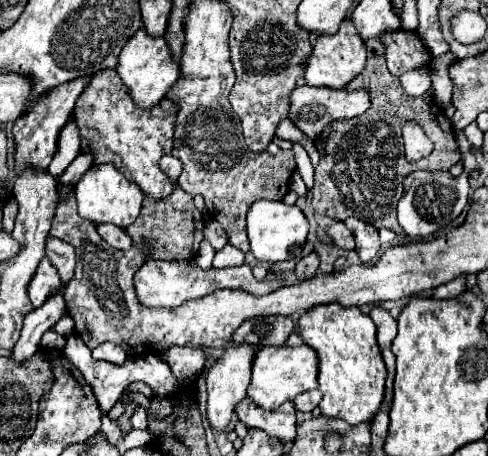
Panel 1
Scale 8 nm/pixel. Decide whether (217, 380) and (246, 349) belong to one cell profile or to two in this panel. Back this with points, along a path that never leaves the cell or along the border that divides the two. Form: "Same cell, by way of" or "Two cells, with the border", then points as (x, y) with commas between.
Same cell, by way of (226, 368)

